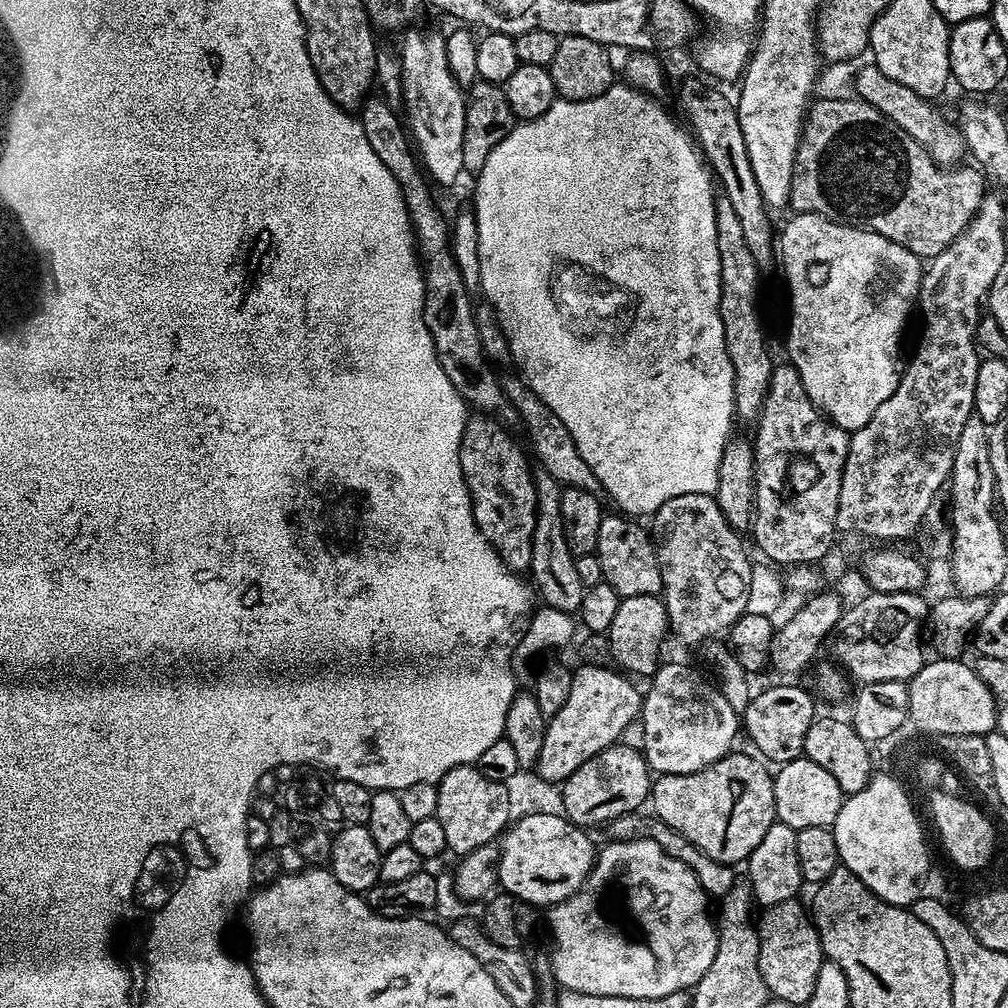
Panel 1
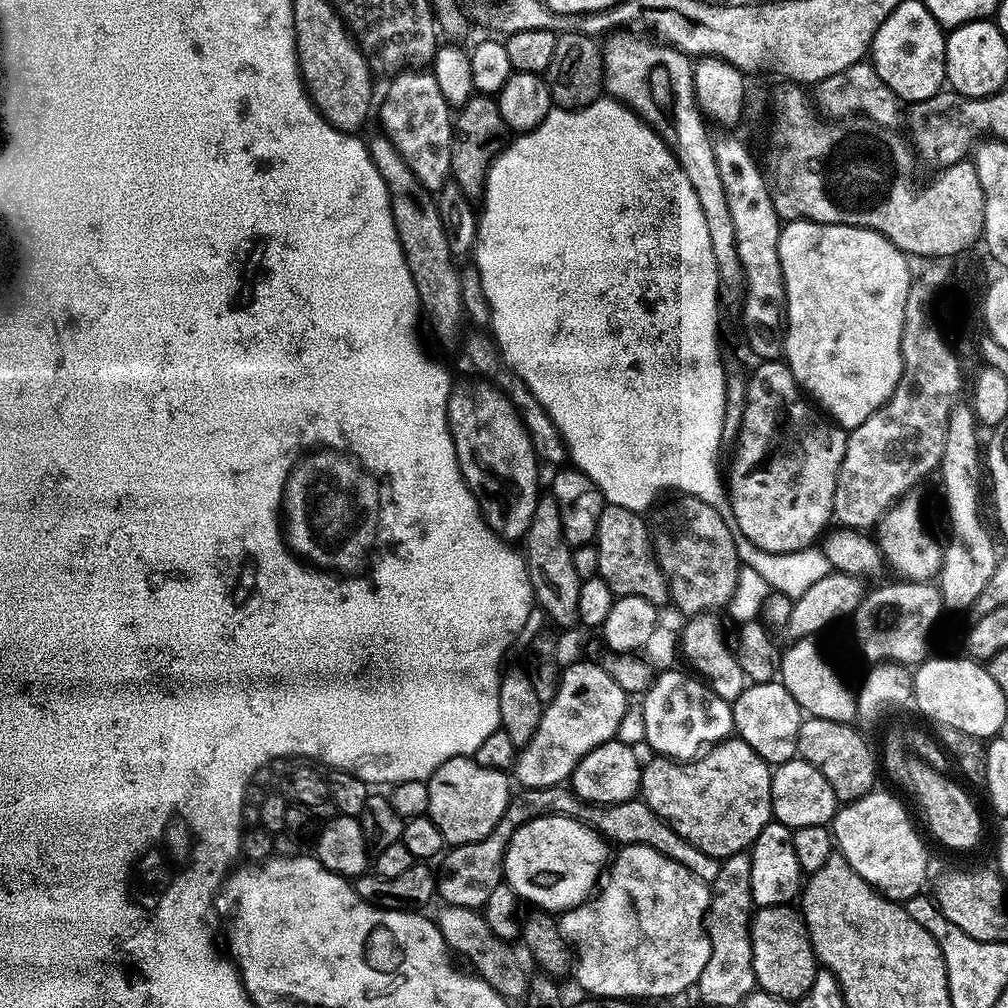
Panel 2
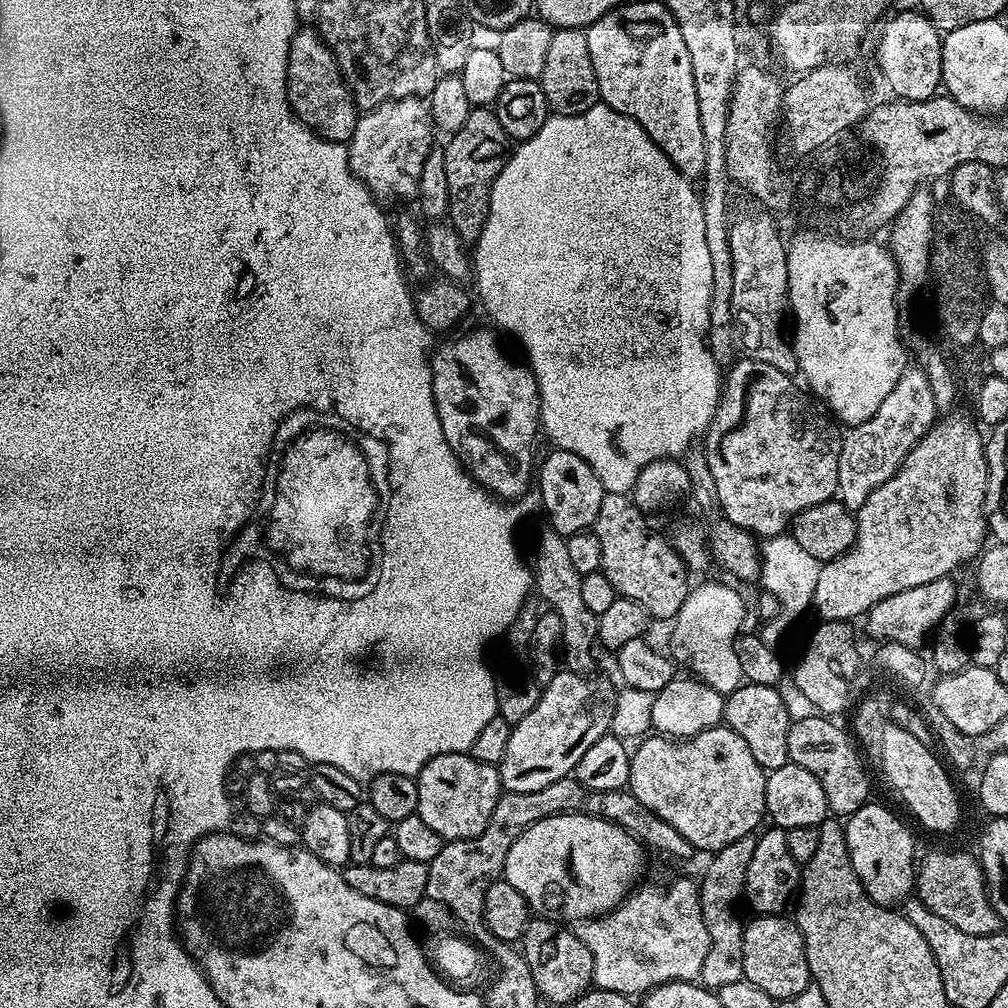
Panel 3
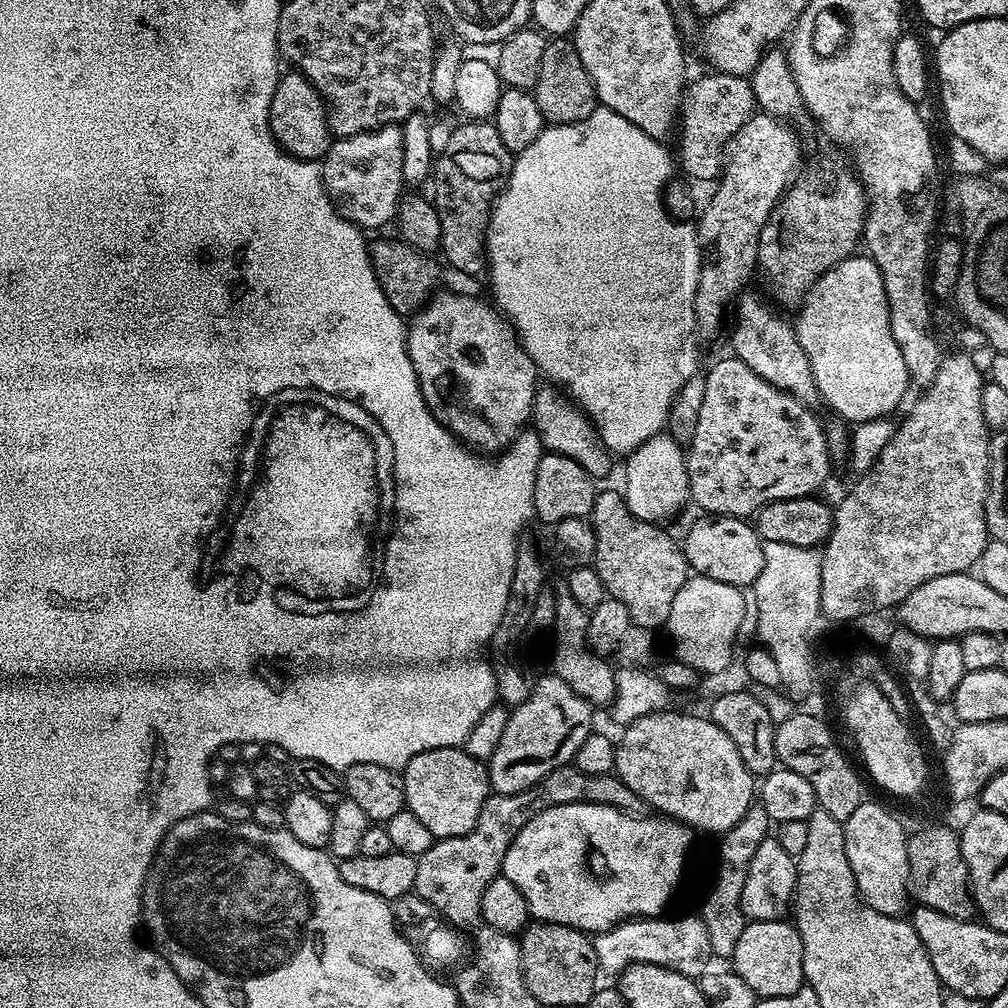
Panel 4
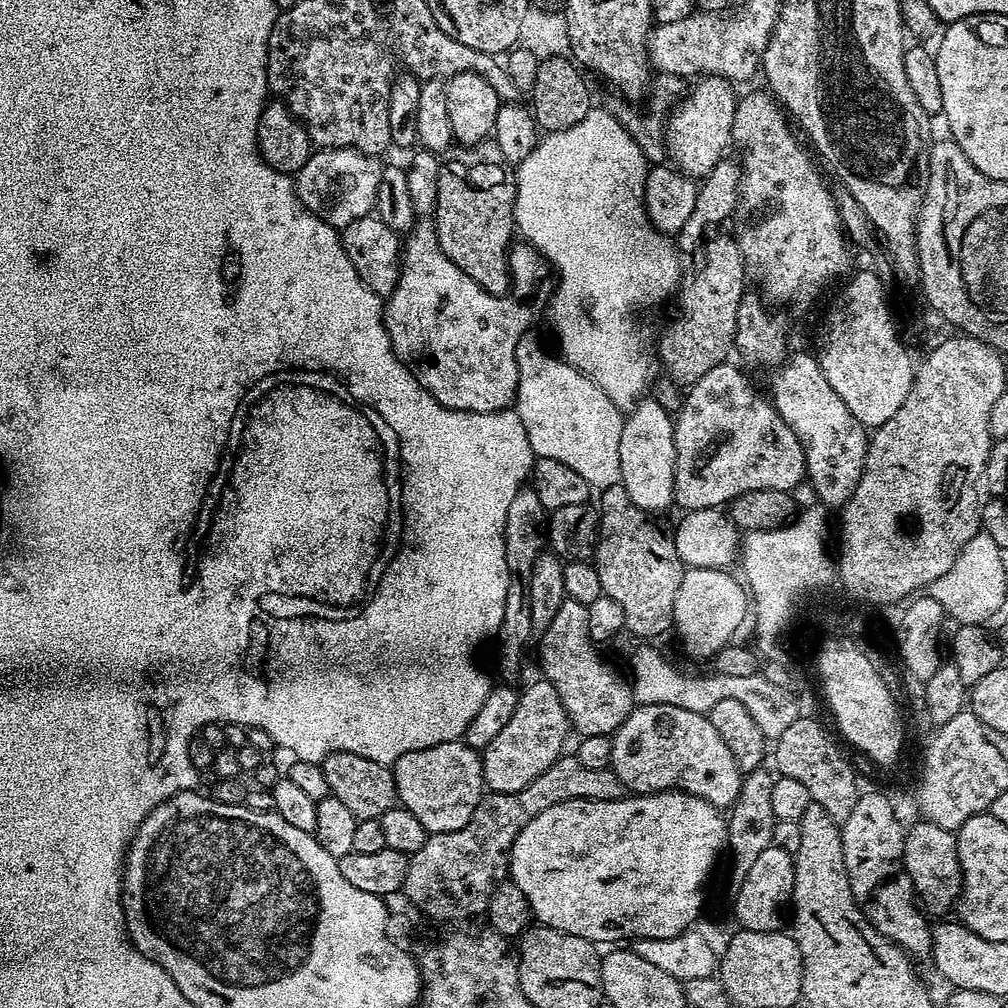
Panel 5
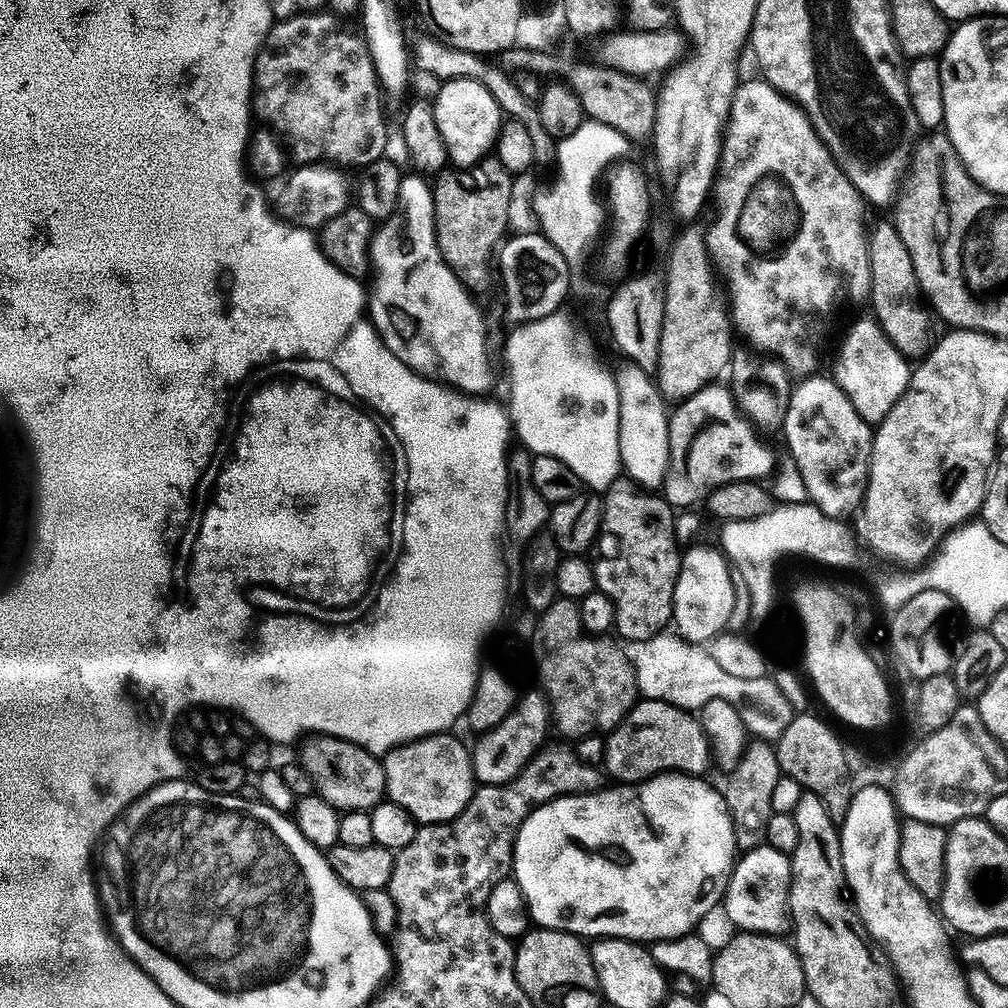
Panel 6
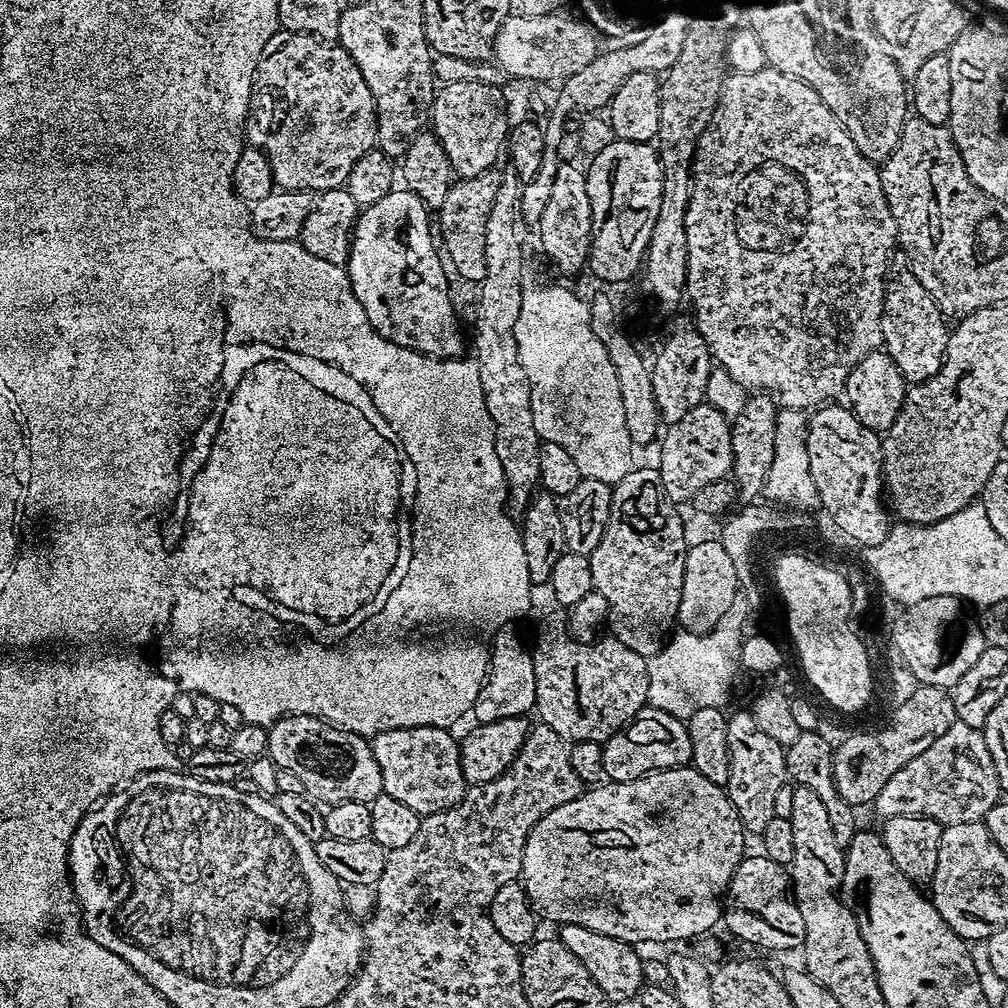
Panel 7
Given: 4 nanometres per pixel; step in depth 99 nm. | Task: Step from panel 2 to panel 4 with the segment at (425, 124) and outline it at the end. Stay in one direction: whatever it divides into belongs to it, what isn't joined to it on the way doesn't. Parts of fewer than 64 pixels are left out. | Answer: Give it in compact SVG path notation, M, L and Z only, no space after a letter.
M384 124L375 132L333 139L330 150L322 157L324 186L340 213L362 230L384 228L395 221L400 211L400 197L405 191L402 174L402 127Z

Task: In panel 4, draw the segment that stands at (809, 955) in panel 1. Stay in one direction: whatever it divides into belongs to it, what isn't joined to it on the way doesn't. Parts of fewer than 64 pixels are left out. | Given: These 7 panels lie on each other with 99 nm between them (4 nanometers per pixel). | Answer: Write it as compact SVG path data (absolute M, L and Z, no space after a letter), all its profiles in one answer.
M787 919L753 920L745 923L742 938L738 938L738 946L734 946L730 964L743 982L750 986L750 990L760 998L789 996L806 984L802 938Z

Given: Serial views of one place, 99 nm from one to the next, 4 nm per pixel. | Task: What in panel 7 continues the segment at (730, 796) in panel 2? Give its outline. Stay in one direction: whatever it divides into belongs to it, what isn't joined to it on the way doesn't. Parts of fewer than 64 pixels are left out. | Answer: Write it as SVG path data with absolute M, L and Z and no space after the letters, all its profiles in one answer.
M645 706L625 728L603 741L602 747L604 774L612 782L630 782L666 768L683 768L692 759L687 723L651 706Z

